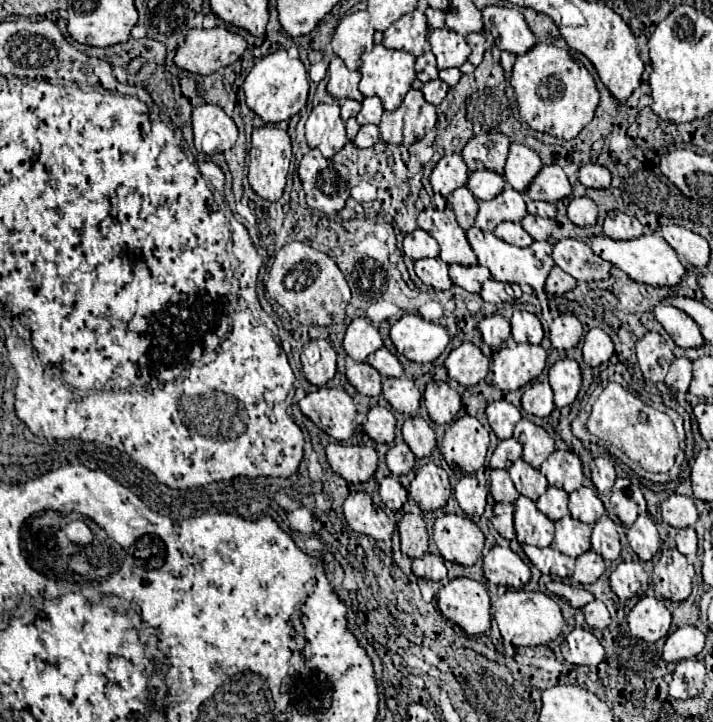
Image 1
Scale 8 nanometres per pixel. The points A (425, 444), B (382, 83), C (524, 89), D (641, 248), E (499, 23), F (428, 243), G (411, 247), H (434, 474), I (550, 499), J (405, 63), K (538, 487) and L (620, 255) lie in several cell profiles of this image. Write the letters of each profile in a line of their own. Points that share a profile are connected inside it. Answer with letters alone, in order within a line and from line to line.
A
B J
C
D L
E
F G
H
I
K

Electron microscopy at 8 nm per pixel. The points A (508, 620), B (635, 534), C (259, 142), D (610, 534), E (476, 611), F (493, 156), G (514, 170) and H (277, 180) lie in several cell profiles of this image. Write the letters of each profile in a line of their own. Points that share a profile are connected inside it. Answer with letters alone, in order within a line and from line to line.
A
B
C H
D
E
F
G

